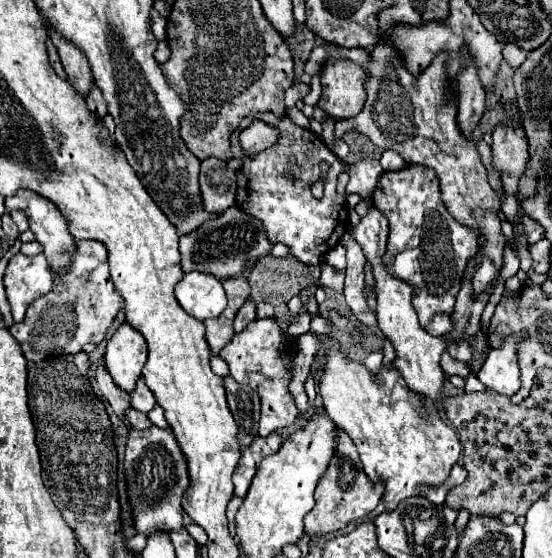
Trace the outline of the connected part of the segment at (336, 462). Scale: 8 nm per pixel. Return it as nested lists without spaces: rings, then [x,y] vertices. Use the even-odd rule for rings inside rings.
[[[335,428],[337,444],[335,444],[335,456],[331,458],[323,478],[319,480],[315,488],[315,506],[313,510],[305,516],[305,532],[325,536],[329,532],[337,532],[345,528],[349,522],[359,520],[367,516],[375,506],[379,504],[383,496],[383,484],[381,482],[371,482],[371,478],[363,472],[359,452],[351,436],[343,428]]]

